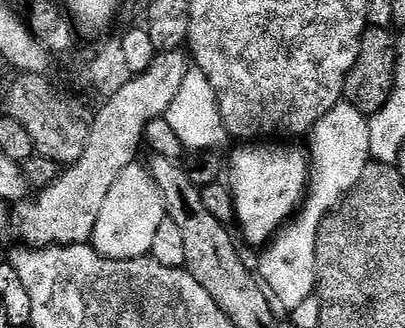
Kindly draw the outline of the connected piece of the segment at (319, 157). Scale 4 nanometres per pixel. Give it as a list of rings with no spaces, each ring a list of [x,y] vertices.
[[[348,103],[331,109],[313,125],[309,133],[307,154],[309,159],[309,181],[307,193],[300,212],[268,245],[257,272],[270,297],[287,312],[299,309],[317,289],[323,273],[320,270],[317,248],[305,250],[305,216],[307,216],[307,246],[318,246],[318,232],[326,216],[342,205],[346,196],[359,186],[367,176],[367,168],[373,160],[371,128],[368,117]]]

